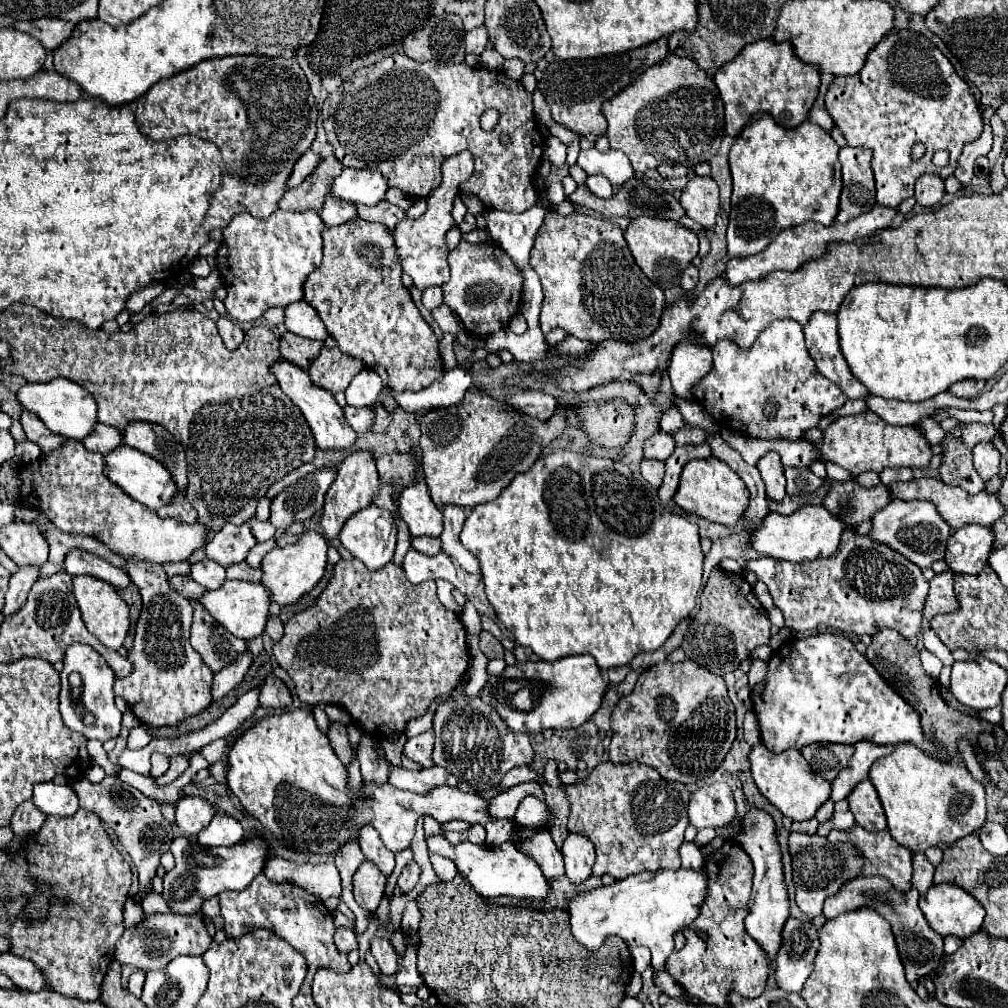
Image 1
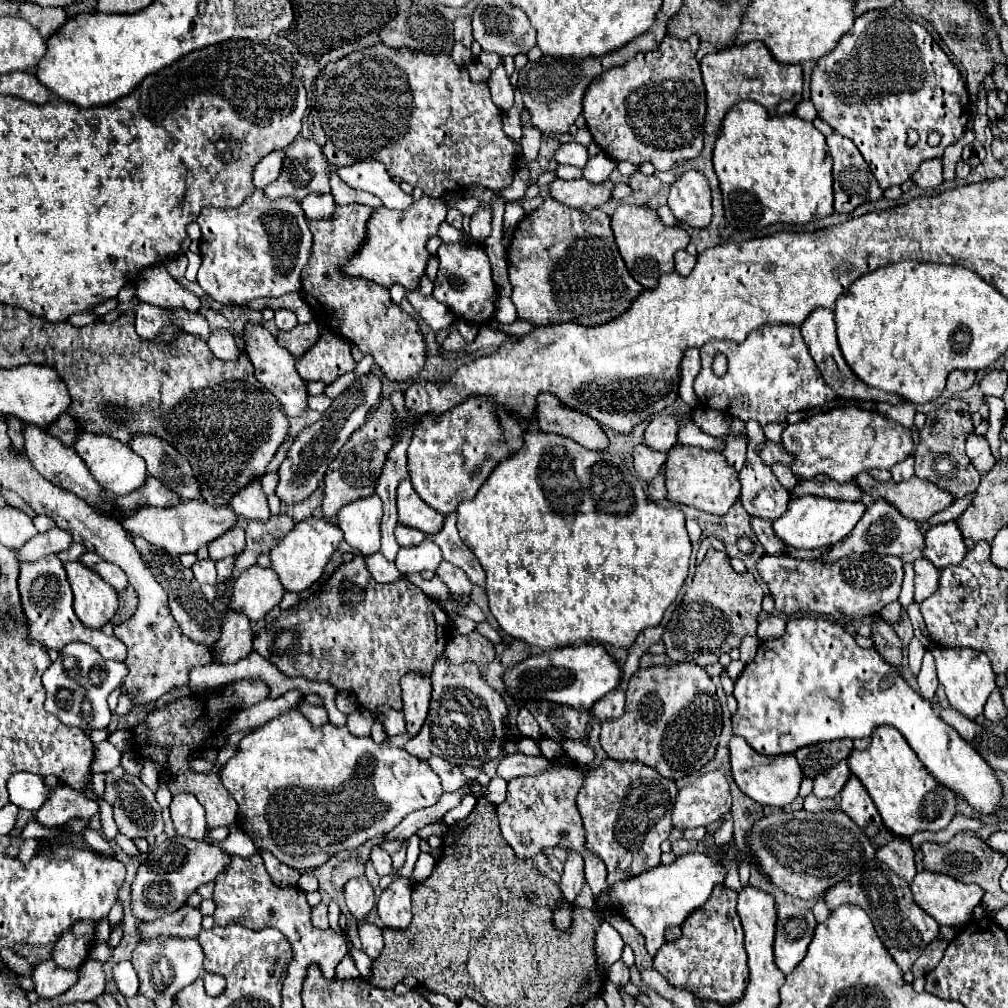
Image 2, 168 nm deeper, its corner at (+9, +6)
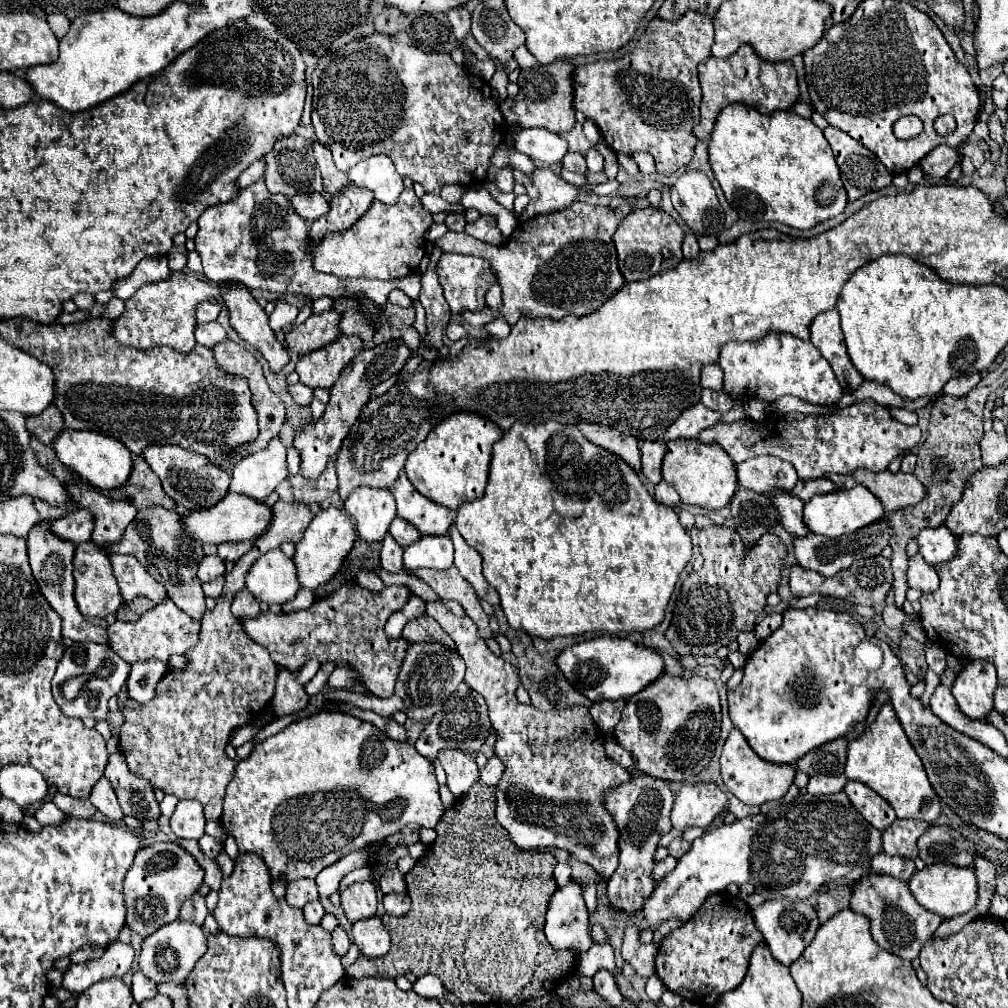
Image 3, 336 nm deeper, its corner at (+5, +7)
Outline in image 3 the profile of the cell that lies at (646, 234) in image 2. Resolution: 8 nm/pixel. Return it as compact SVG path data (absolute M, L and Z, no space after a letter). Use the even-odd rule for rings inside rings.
M654 207L634 209L624 221L620 221L620 225L614 233L618 265L620 265L624 279L626 281L644 281L660 271L668 271L668 269L676 267L684 259L682 239L684 239L682 227L666 211L658 211Z

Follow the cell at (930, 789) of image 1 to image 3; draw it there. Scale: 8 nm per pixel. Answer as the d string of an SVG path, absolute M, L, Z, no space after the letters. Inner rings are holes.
M886 703L880 709L874 725L864 735L850 741L844 773L848 779L864 781L870 789L874 789L880 797L884 797L890 803L890 807L896 811L898 819L936 823L936 819L940 817L942 811L940 799L932 789L926 771L922 767L922 761L912 749L890 703Z

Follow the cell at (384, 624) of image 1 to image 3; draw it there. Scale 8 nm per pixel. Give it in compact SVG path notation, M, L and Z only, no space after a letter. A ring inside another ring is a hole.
M346 581L340 589L314 601L308 609L280 615L268 611L256 619L246 619L242 625L252 641L268 649L278 667L296 673L310 659L318 659L320 663L346 661L354 665L360 681L368 687L368 693L376 697L390 697L400 673L400 663L404 661L410 643L402 637L386 637L384 625L392 613L400 611L408 603L410 597L412 591L404 585L384 587L380 593L374 593L360 587L356 581Z

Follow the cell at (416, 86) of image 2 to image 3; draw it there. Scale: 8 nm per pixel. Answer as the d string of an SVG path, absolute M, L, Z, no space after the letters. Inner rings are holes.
M374 33L322 57L312 73L312 85L314 133L316 139L330 149L340 171L346 173L352 165L384 153L392 159L402 177L410 177L432 195L438 195L448 183L474 187L488 181L492 155L504 141L506 123L490 87L456 65L450 53L424 53L412 45L406 33Z

